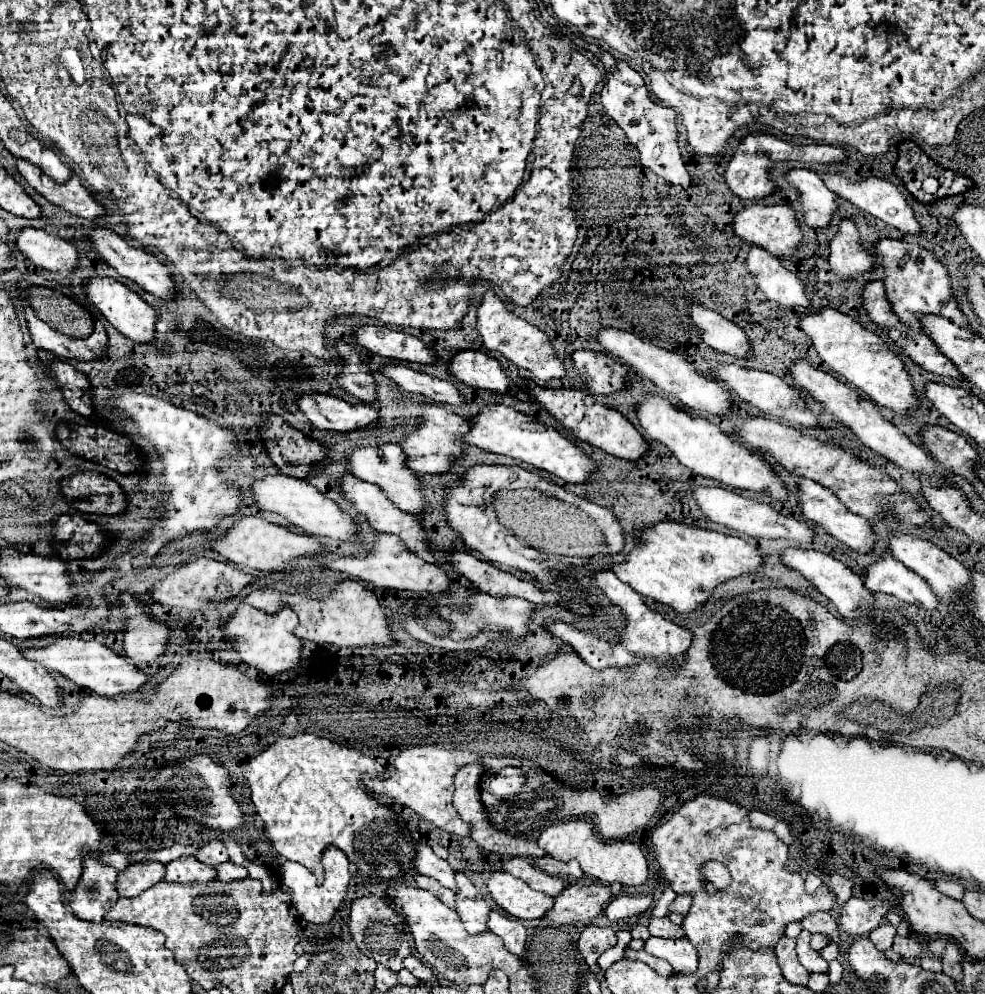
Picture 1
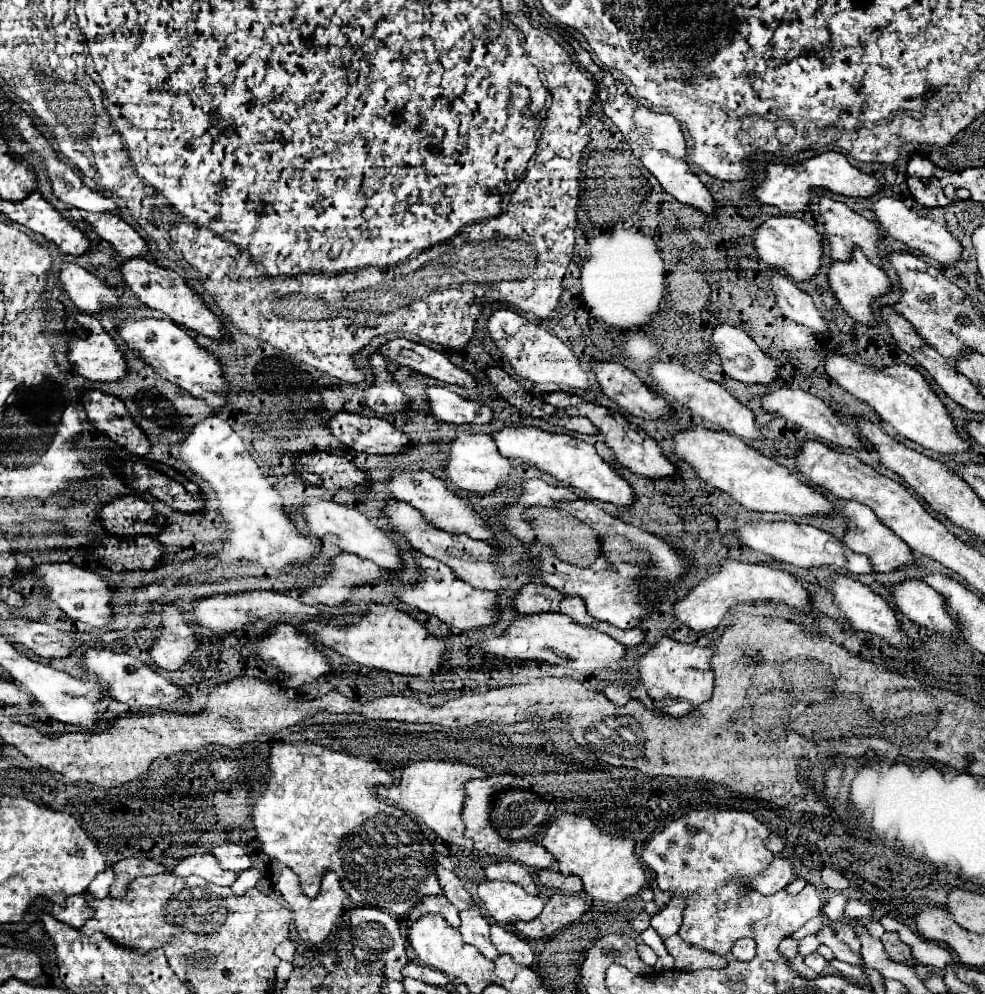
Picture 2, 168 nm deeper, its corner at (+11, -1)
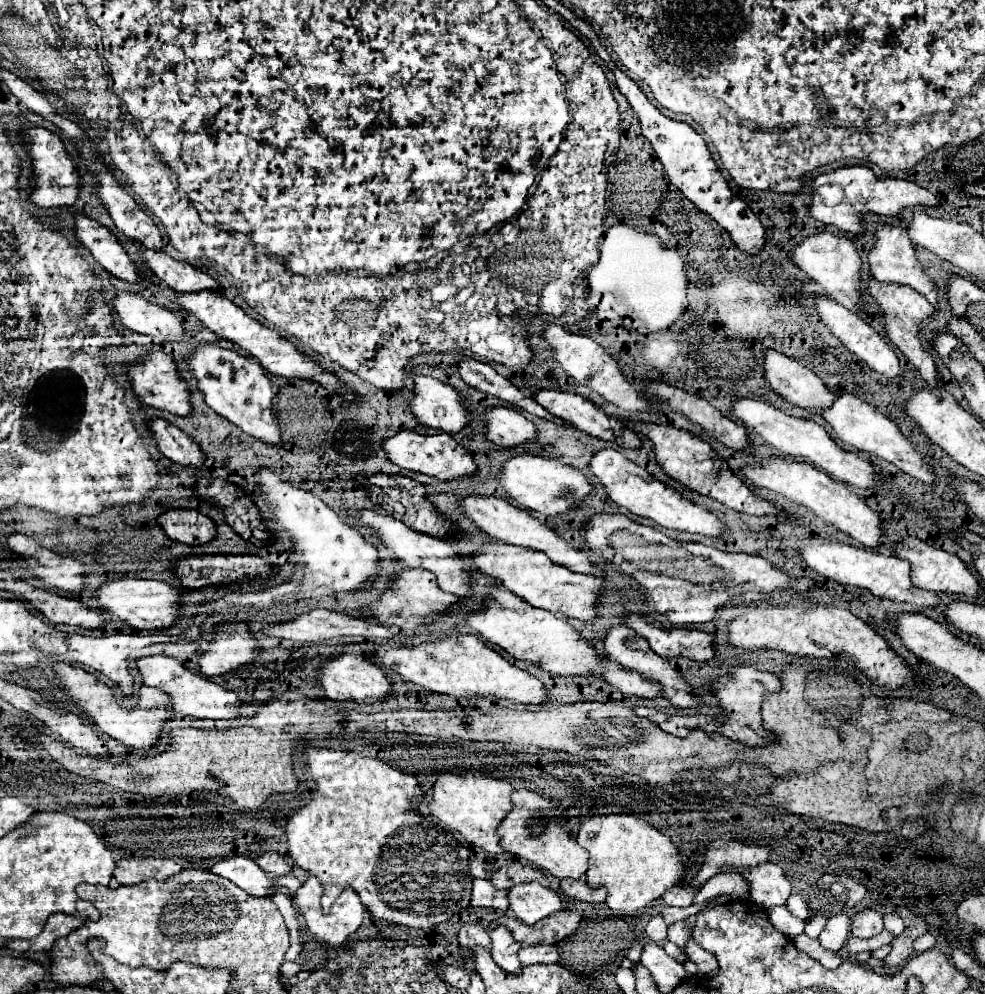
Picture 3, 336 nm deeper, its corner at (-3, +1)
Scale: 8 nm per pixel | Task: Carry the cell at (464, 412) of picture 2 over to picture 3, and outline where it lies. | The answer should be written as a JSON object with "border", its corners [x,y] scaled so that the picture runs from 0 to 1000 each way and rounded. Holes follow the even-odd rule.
{"border":[[[495,408],[491,414],[493,441],[506,449],[526,449],[544,441],[544,431],[528,414],[516,408]]]}

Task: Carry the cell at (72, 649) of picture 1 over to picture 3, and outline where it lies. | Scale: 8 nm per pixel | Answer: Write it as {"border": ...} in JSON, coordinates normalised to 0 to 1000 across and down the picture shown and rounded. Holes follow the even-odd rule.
{"border":[[[158,658],[158,660],[148,660],[148,662],[140,662],[138,664],[138,672],[144,680],[144,686],[148,690],[156,690],[162,696],[171,698],[173,702],[173,716],[179,720],[197,720],[197,722],[240,722],[244,720],[240,710],[244,708],[244,702],[231,694],[225,692],[221,688],[217,688],[215,684],[207,682],[203,676],[199,674],[191,674],[187,672],[183,666],[179,666],[177,662],[171,662],[166,658]]]}

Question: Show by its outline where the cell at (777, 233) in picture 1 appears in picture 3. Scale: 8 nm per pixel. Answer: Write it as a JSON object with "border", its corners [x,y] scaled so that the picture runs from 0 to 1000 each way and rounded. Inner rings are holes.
{"border":[[[828,233],[818,237],[802,254],[802,262],[814,270],[824,282],[828,282],[851,306],[869,312],[873,304],[873,258],[867,243],[859,237],[849,237],[845,233]]]}

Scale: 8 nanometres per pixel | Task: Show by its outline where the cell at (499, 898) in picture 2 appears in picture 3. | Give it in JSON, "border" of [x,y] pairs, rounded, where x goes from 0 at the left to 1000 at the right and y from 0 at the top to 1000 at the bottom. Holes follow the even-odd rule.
{"border":[[[546,887],[520,891],[520,895],[516,895],[516,905],[522,922],[534,930],[544,930],[546,926],[571,915],[569,901]]]}

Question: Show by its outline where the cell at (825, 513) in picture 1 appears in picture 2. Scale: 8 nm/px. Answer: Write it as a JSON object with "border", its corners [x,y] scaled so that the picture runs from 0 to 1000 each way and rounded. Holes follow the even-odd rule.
{"border":[[[857,505],[855,515],[861,521],[861,535],[857,539],[857,547],[863,553],[881,559],[891,575],[908,575],[918,569],[930,569],[930,563],[926,559],[924,549],[920,545],[916,545],[908,535],[904,535],[904,531],[899,531],[887,519],[887,515],[883,511],[879,511],[877,507],[871,507],[871,505]]]}

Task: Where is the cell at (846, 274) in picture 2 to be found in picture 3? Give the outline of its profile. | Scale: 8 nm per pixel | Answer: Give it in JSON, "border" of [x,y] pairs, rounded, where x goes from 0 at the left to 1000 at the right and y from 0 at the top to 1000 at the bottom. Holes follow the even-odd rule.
{"border":[[[883,278],[883,282],[881,282],[881,296],[887,300],[887,304],[891,306],[893,314],[895,314],[897,332],[899,332],[899,338],[904,340],[904,344],[910,346],[910,348],[916,352],[916,356],[930,368],[930,372],[932,372],[934,378],[942,384],[942,388],[950,390],[954,380],[952,380],[948,362],[946,362],[944,354],[936,350],[936,342],[934,342],[934,338],[932,338],[932,326],[948,314],[946,306],[944,306],[936,296],[932,296],[930,292],[926,292],[926,290],[922,290],[922,288],[918,288],[918,286],[893,284],[893,282],[885,280],[885,278]]]}

